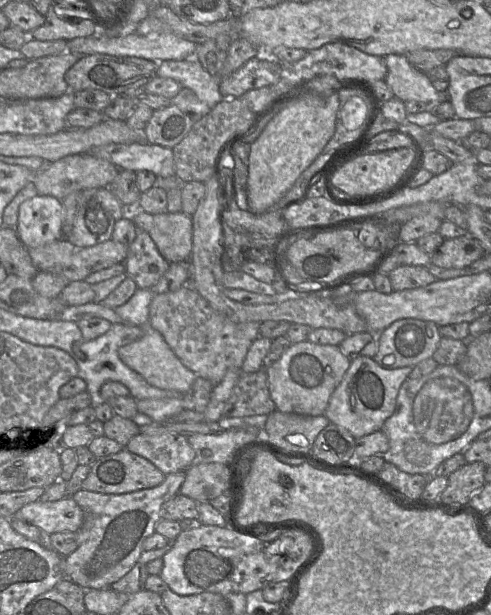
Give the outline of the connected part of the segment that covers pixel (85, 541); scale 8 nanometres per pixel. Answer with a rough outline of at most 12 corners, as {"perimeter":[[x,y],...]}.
{"perimeter":[[186,471],[124,494],[80,489],[64,577],[105,589],[138,562]]}

